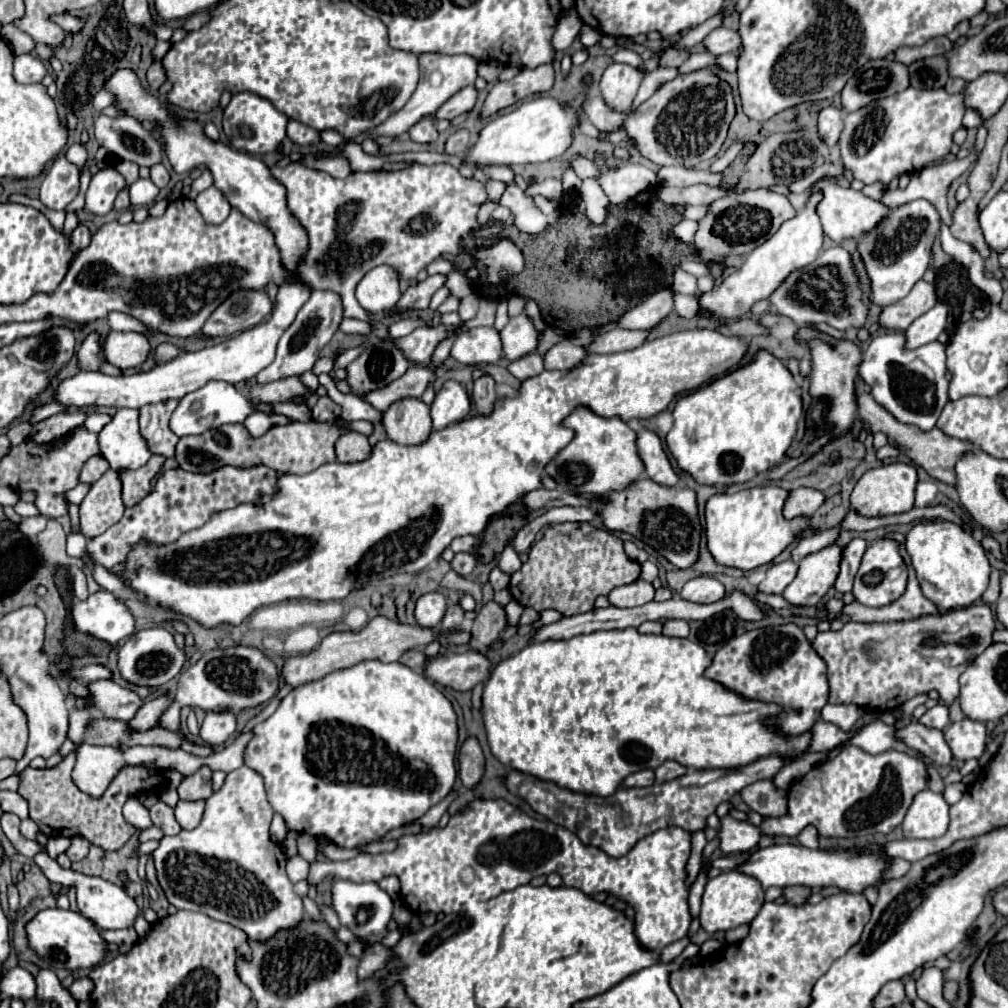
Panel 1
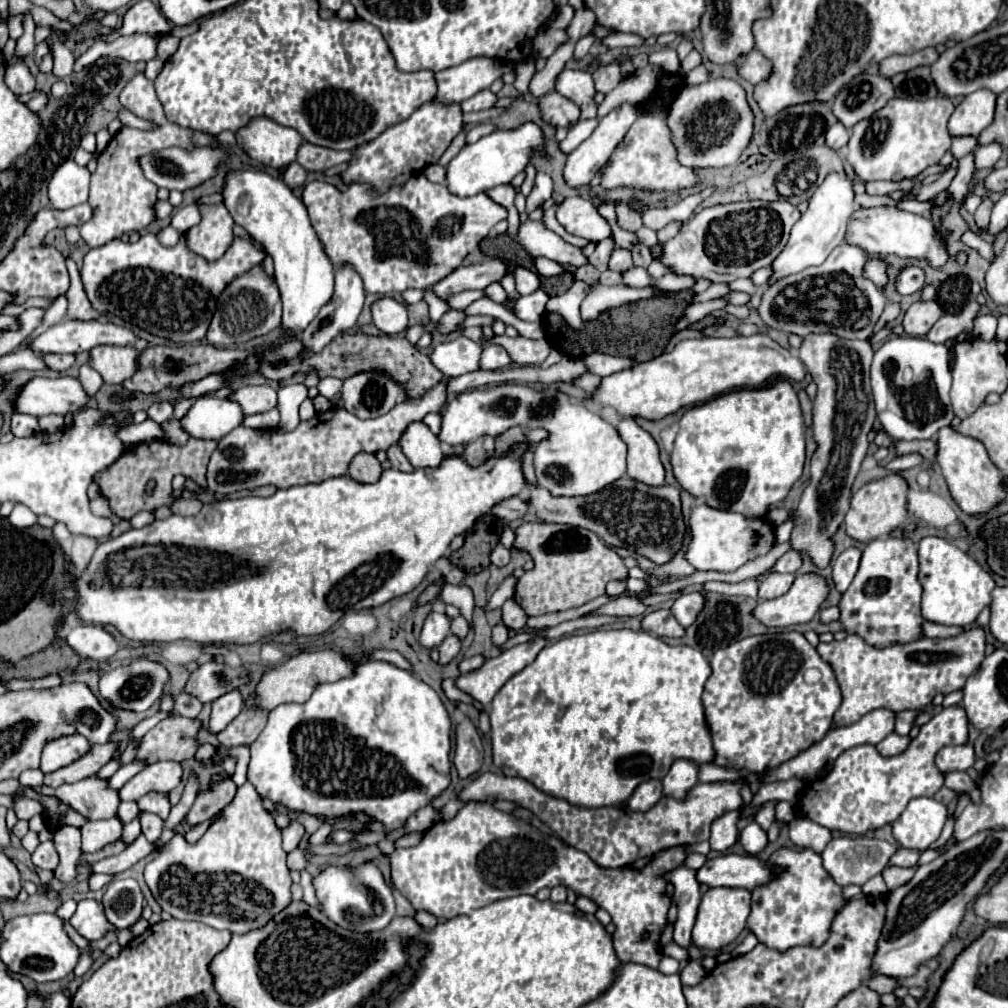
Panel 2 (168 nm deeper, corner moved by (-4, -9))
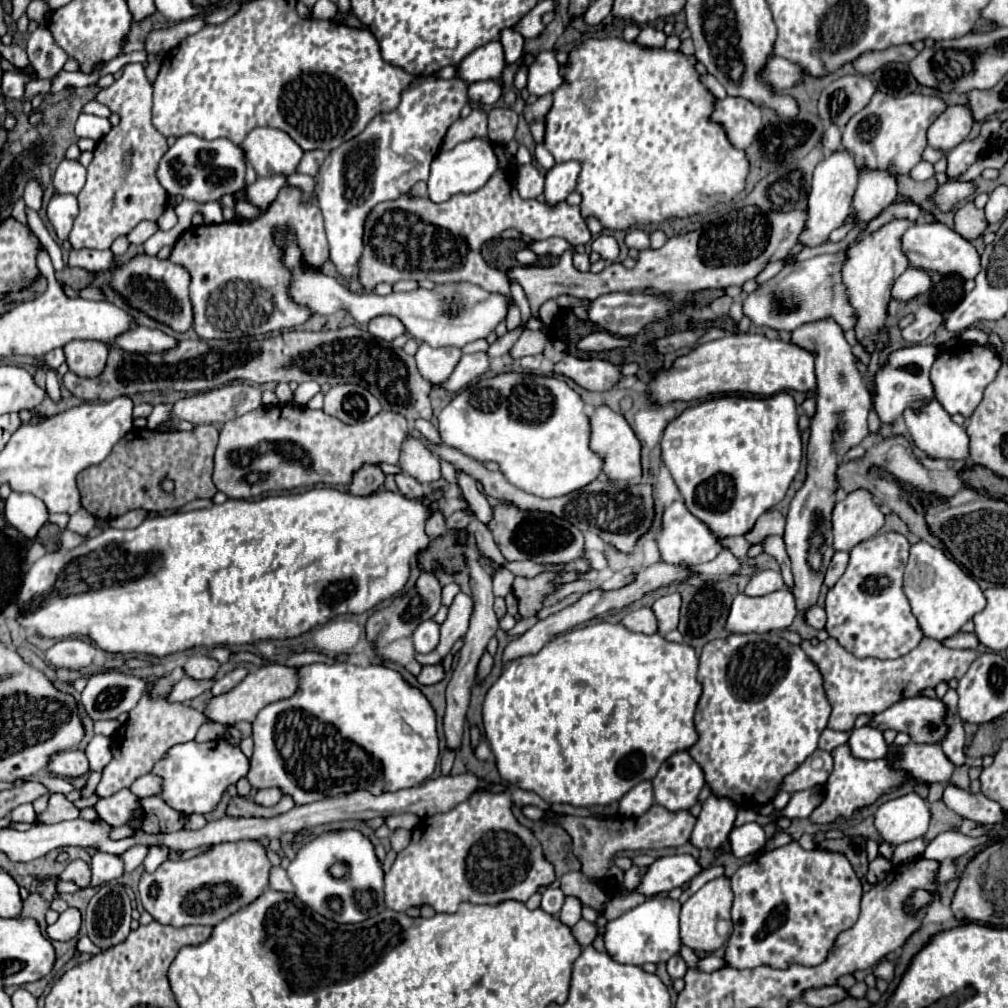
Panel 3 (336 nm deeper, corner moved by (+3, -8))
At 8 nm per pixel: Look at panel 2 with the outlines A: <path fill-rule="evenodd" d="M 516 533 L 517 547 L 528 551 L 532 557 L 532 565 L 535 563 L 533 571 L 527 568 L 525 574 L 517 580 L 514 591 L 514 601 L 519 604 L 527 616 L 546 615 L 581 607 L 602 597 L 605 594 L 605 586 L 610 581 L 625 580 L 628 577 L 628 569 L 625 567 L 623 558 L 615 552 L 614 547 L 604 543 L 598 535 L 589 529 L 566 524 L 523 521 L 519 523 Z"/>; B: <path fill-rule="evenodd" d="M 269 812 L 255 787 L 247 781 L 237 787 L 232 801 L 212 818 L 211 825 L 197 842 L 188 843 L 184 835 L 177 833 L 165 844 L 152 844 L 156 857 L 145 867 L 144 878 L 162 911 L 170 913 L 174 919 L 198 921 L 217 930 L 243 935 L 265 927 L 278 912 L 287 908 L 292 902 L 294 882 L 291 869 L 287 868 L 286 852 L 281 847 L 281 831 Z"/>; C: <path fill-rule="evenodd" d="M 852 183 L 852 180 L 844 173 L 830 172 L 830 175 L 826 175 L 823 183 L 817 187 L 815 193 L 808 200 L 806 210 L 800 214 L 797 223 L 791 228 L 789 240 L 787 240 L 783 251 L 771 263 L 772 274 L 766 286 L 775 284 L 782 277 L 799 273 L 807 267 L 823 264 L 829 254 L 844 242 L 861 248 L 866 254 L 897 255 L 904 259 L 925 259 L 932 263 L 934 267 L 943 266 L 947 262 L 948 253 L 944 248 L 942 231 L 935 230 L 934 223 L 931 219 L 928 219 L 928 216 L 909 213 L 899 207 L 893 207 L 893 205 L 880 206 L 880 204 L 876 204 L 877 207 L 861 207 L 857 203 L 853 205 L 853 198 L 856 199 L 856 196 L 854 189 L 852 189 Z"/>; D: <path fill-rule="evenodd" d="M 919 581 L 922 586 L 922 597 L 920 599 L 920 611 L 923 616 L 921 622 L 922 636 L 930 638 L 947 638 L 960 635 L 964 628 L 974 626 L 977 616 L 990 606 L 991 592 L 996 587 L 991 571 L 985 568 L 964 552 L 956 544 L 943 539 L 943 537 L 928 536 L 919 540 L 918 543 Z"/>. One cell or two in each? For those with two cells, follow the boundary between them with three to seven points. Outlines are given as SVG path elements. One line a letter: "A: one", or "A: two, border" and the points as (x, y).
A: one
B: one
C: two, border (857, 205), (848, 218), (844, 241)
D: two, border (923, 620), (958, 625), (963, 628)

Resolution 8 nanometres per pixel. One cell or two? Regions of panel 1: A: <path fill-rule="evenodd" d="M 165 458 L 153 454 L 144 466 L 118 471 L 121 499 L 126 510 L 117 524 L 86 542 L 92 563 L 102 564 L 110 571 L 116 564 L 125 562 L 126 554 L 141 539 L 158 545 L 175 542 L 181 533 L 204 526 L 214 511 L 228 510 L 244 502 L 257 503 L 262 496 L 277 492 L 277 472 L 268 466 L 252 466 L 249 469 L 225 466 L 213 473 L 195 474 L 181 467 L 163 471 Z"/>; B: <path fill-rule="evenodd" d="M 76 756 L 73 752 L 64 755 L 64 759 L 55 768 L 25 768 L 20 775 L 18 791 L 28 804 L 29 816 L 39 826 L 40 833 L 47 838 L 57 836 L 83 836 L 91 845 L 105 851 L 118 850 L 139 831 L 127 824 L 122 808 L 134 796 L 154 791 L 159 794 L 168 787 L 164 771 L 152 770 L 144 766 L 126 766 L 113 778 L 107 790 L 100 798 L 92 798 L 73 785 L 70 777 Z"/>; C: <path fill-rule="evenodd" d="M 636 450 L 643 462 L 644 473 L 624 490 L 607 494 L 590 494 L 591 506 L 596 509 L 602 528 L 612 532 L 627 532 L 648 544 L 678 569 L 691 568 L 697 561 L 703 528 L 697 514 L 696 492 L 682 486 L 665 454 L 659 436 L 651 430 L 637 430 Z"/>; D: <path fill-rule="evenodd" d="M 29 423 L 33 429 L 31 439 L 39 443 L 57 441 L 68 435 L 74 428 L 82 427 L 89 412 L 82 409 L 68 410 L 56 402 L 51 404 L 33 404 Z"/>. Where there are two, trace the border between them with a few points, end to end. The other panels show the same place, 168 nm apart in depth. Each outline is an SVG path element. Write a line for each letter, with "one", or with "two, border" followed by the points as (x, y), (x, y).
A: two, border (162, 471), (154, 479), (151, 491), (137, 503), (126, 508)
B: one
C: two, border (643, 476), (645, 475), (663, 485), (680, 484)
D: two, border (65, 410), (58, 411), (42, 419), (33, 427)

